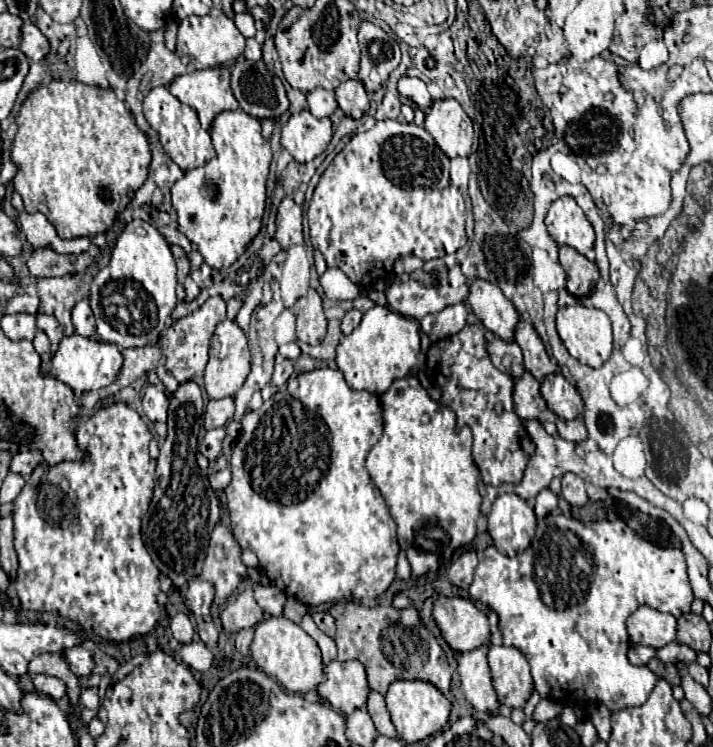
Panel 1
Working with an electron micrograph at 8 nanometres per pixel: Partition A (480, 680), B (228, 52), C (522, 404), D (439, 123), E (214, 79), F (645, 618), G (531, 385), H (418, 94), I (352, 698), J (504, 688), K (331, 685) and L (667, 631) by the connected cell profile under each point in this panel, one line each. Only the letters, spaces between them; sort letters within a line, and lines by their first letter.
A
B
C G
D
E
F L
H
I K
J

